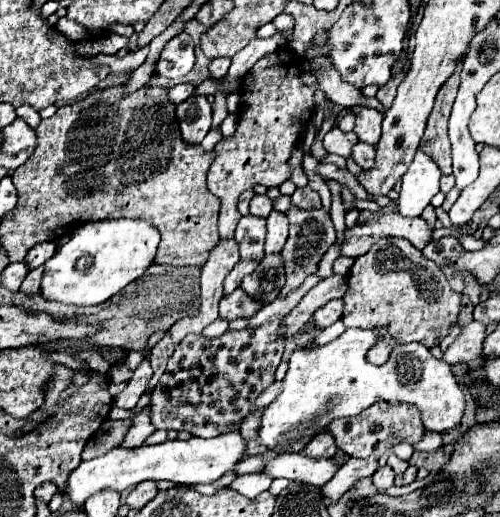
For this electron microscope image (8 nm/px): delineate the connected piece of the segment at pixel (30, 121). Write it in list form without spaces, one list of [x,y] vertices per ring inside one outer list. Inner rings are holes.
[[[20,106],[20,108],[16,108],[16,114],[30,126],[30,128],[36,128],[38,124],[40,124],[40,114],[32,108],[32,106]]]

